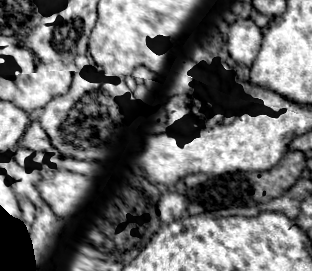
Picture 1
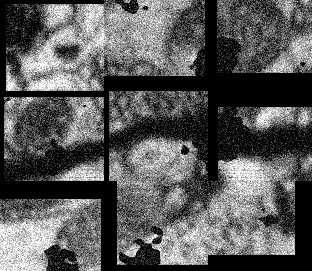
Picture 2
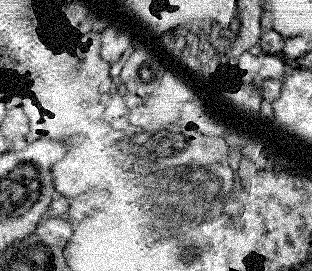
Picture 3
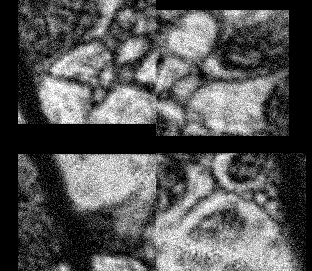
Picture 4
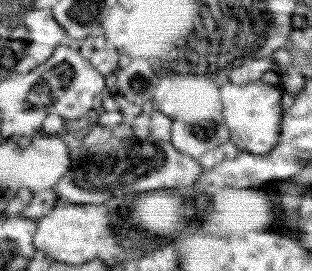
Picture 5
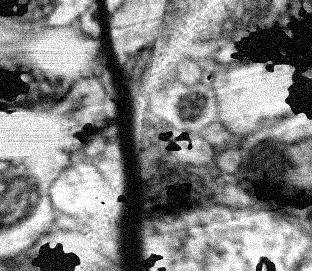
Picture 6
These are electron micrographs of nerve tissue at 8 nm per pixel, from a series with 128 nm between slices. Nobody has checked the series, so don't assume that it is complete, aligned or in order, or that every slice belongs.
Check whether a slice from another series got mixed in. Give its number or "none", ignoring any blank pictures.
none

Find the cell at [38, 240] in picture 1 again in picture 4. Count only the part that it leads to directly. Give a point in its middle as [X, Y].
[172, 68]

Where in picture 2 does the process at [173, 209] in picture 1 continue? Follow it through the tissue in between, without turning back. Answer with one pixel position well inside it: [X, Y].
[176, 199]

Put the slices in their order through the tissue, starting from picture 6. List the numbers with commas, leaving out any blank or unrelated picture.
6, 3, 5, 4, 1, 2

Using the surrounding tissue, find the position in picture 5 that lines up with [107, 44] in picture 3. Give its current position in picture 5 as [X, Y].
[97, 62]

